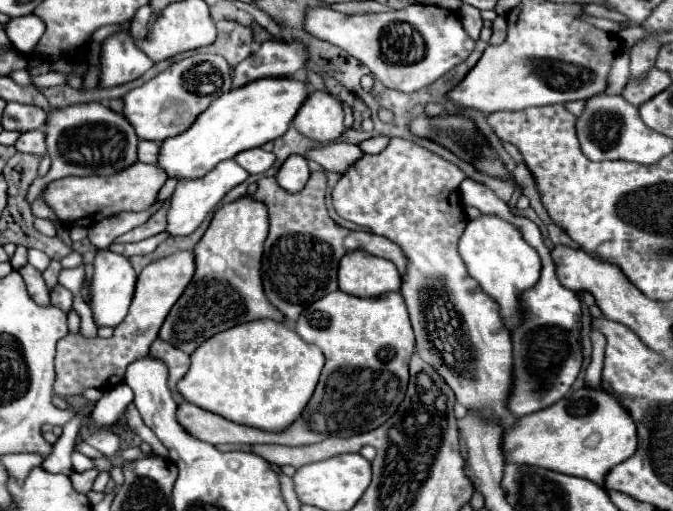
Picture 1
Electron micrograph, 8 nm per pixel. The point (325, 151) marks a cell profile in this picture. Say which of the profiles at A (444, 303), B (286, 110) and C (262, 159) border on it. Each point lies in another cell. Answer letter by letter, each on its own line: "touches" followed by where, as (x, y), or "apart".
A: touches (351, 164)
B: apart
C: apart

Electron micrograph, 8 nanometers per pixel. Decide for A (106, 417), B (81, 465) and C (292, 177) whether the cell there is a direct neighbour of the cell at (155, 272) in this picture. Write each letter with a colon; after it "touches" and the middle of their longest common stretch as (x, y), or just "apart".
A: touches (113, 386)
B: apart
C: apart

